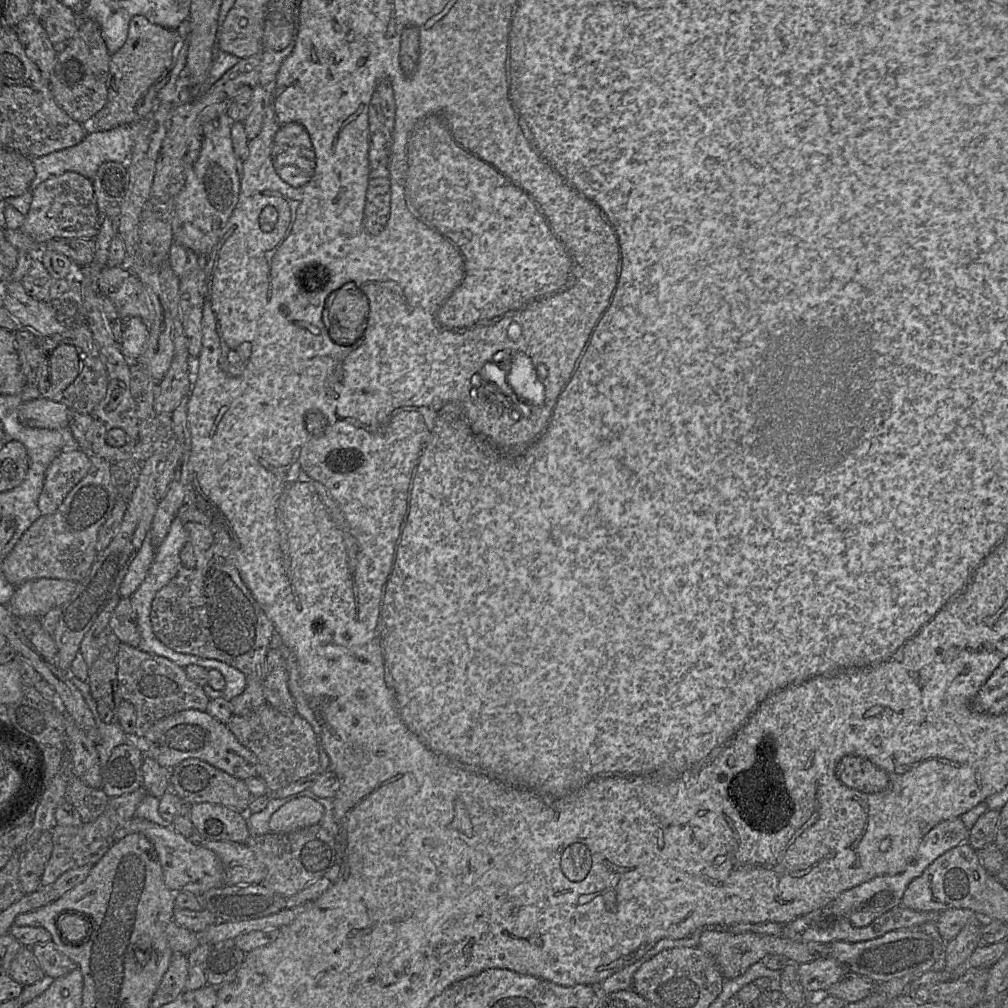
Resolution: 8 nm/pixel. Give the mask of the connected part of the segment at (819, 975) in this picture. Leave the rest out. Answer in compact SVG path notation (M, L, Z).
M826 957L797 966L799 981L812 998L826 991L830 986L841 980L848 971L833 958Z

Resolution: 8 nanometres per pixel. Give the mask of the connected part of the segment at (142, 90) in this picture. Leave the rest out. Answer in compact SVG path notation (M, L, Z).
M142 15L134 16L126 42L110 57L107 102L93 117L90 129L106 131L147 118L159 103L158 92L168 81L178 45L175 31L153 24Z

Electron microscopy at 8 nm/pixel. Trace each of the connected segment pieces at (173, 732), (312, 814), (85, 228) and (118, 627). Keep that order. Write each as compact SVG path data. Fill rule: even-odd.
M189 709L162 718L148 729L140 746L144 756L152 757L168 769L173 769L186 759L195 758L241 780L258 776L256 755L237 740L226 724L206 711Z
M298 796L275 811L269 821L270 833L290 832L320 822L324 807L316 799Z
M69 171L41 183L33 192L29 211L19 230L39 245L54 239L95 239L99 212L92 180Z
M121 598L115 607L108 630L114 633L121 643L137 648L140 643L140 633L137 626L137 616L130 598Z

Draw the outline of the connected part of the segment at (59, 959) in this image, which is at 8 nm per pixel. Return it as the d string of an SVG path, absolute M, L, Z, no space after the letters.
M53 941L38 943L31 949L44 974L53 979L64 976L77 968L77 964L61 953Z

